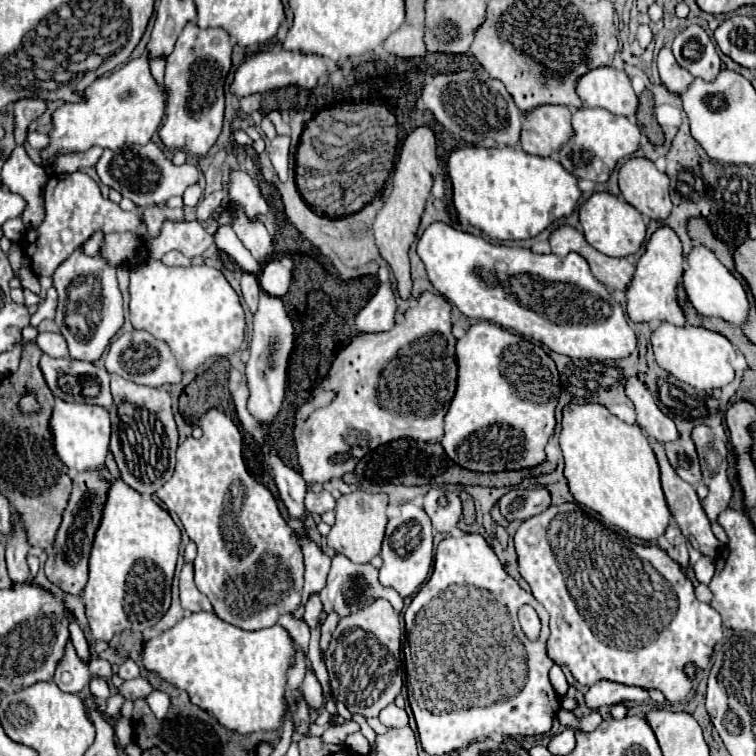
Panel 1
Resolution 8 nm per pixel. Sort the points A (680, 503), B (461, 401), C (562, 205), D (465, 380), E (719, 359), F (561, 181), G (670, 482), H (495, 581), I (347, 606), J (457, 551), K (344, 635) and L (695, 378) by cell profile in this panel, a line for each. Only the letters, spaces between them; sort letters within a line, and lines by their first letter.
A G
B D
C F
E L
H J
I
K

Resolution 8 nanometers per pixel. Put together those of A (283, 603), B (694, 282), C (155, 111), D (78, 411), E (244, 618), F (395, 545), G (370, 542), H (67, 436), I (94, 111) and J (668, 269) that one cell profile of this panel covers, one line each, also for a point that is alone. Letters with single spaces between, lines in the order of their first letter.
A E
B
C I
D H
F
G
J

